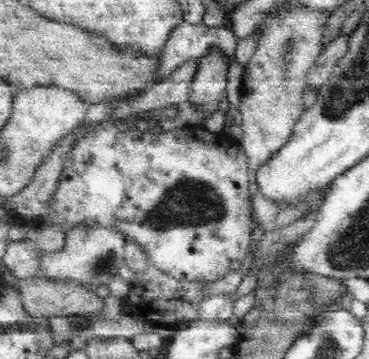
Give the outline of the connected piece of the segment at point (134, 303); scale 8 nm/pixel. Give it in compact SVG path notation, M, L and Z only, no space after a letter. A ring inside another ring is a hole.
M147 253L147 261L143 269L129 269L131 277L127 281L127 289L123 291L119 301L121 315L127 315L139 321L145 321L155 328L173 331L183 321L193 319L201 313L207 296L211 296L213 285L218 278L186 278L177 277L171 272L160 269L151 254Z

